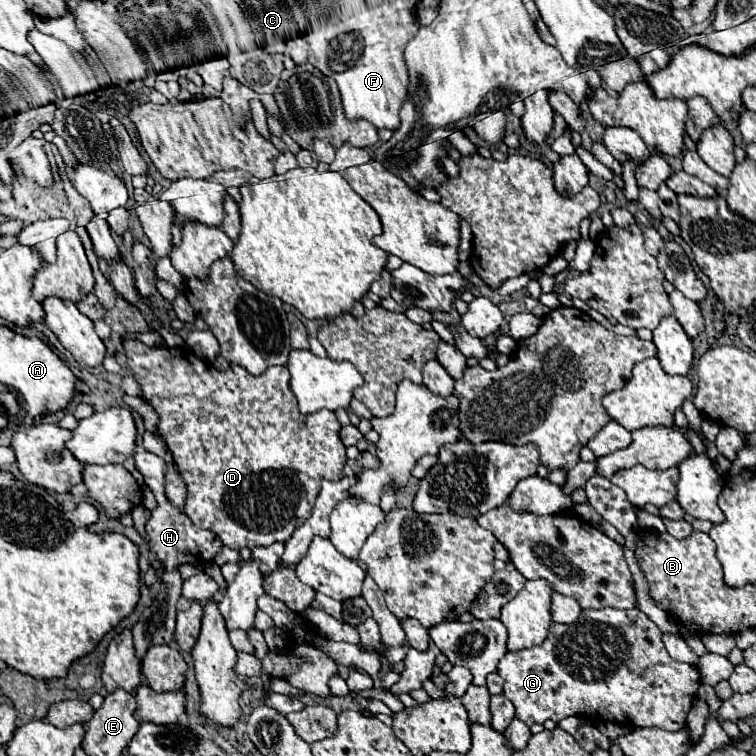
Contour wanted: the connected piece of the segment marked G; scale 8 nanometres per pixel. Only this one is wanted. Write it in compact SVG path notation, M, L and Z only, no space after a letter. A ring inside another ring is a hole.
M638 608L582 610L574 624L552 624L548 638L542 644L518 652L508 652L500 660L498 674L504 680L504 696L510 698L516 708L516 718L528 726L534 722L560 722L568 716L590 718L596 714L602 720L640 728L680 730L692 708L692 698L696 698L700 686L698 668L672 660L662 644L658 626Z

